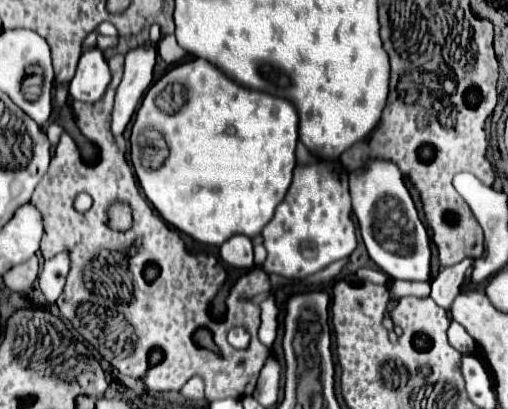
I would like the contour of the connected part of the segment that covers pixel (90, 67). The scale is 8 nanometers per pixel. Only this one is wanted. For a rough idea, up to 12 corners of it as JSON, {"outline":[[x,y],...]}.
{"outline":[[98,48],[82,54],[70,98],[96,102],[110,84]]}

